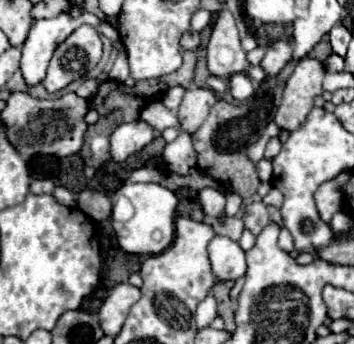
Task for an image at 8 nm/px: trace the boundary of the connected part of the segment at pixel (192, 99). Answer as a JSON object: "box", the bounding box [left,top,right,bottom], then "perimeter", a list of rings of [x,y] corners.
{"box":[178,86,218,134],"perimeter":[[[198,86],[188,88],[178,110],[178,120],[182,130],[188,134],[194,134],[200,128],[200,124],[206,120],[216,100],[218,100],[216,94],[208,88],[198,88]]]}

